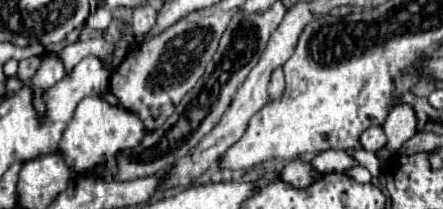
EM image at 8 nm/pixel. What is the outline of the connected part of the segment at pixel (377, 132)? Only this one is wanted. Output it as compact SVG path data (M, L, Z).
M371 127L371 129L365 129L359 137L359 143L363 149L367 151L377 151L385 145L385 133L381 127Z

